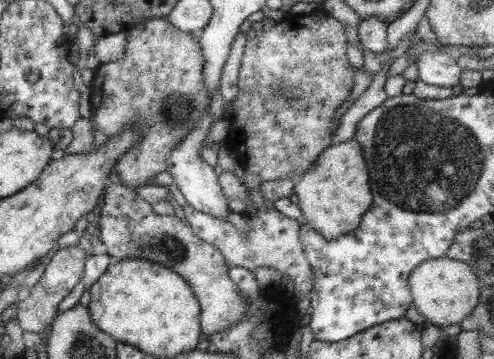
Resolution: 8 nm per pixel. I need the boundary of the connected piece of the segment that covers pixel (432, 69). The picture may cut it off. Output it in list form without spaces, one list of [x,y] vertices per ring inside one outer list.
[[[424,48],[416,63],[418,79],[429,85],[452,88],[460,83],[461,67],[450,53],[442,49]]]

